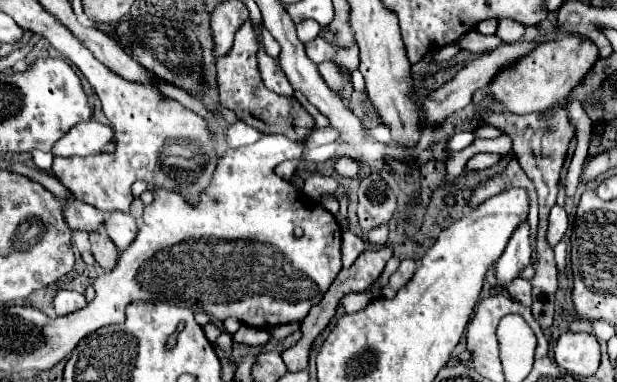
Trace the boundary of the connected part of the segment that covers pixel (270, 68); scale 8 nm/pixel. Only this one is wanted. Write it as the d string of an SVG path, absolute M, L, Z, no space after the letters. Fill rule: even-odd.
M253 25L255 33L257 33L257 39L259 39L259 51L257 51L257 61L259 61L259 73L261 73L261 79L265 83L267 89L275 91L277 95L283 95L283 97L293 97L293 87L291 83L287 81L285 73L279 71L275 59L271 59L267 53L265 53L265 45L263 45L263 37L261 37L261 25Z

